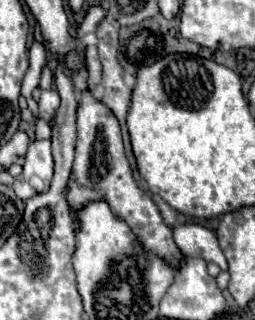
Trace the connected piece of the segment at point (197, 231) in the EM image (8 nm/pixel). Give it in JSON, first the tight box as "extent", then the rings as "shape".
{"extent":[172,223,228,271],"shape":[[[192,223],[192,225],[178,225],[172,229],[172,233],[174,233],[174,241],[178,249],[186,257],[202,257],[204,261],[216,263],[222,271],[228,269],[226,257],[220,251],[218,239],[210,229]]]}

